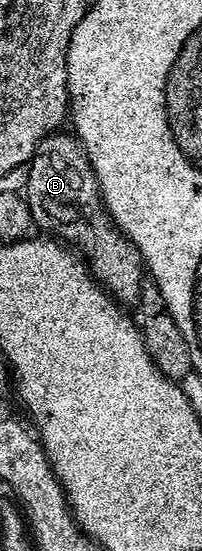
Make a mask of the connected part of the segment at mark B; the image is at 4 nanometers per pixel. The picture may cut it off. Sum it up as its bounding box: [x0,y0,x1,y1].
[26,133,142,304]

